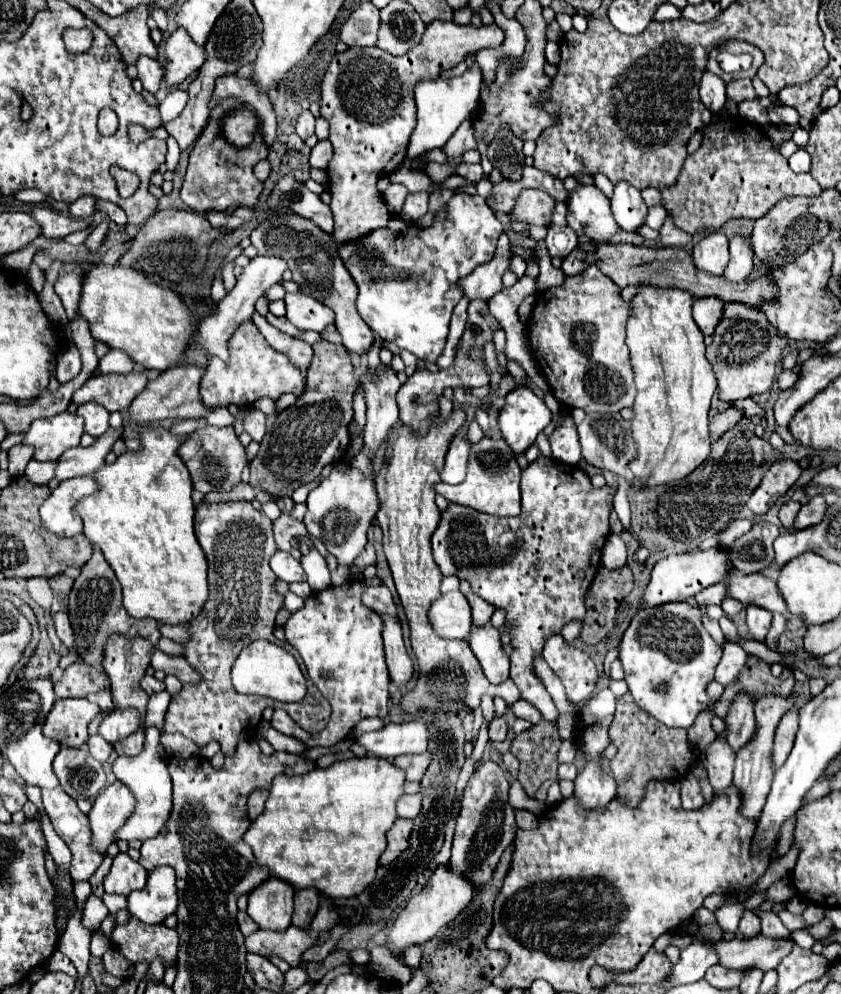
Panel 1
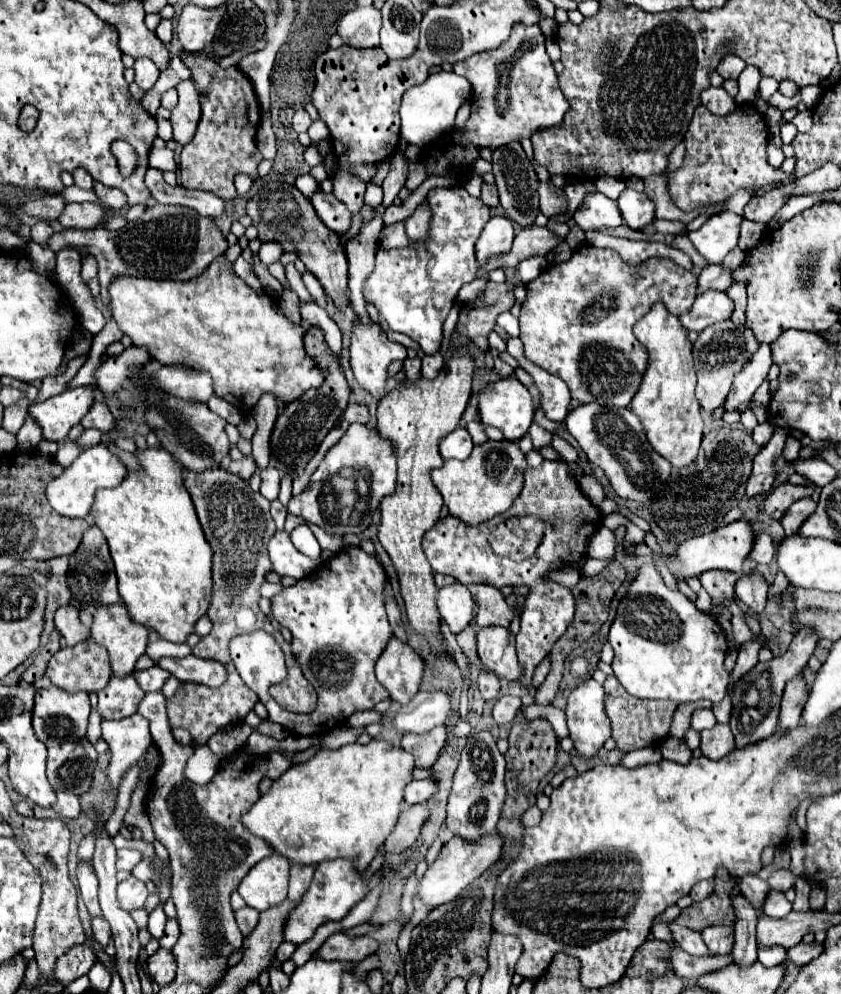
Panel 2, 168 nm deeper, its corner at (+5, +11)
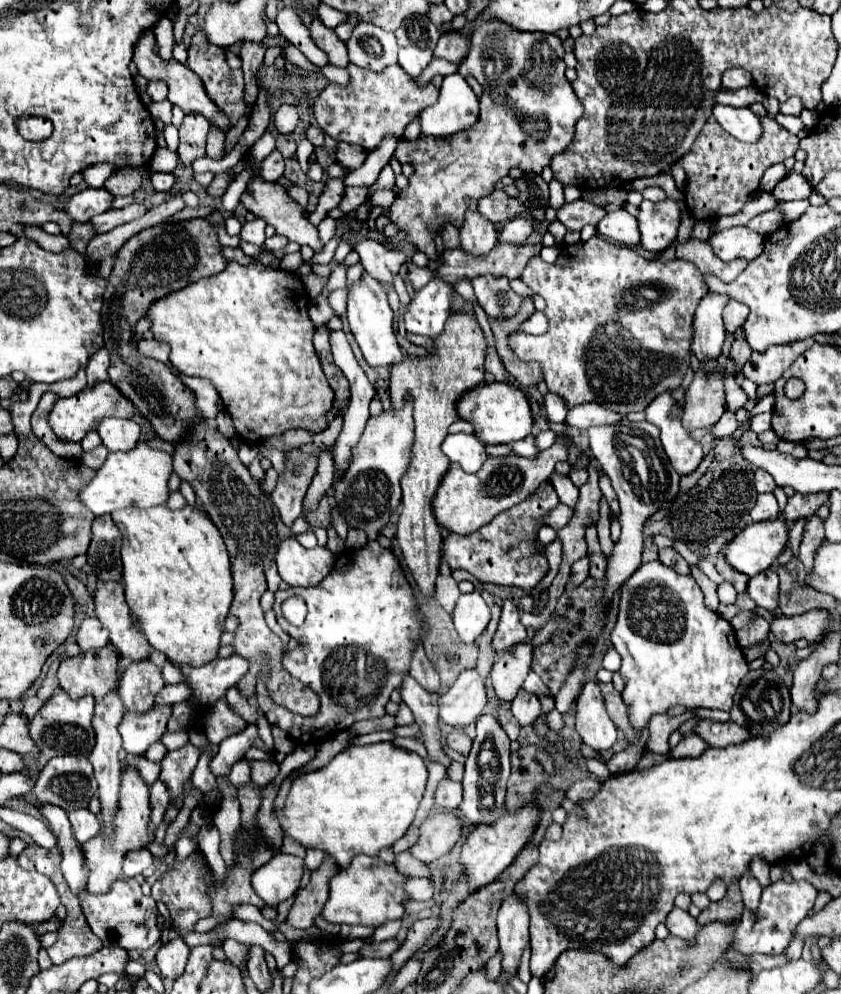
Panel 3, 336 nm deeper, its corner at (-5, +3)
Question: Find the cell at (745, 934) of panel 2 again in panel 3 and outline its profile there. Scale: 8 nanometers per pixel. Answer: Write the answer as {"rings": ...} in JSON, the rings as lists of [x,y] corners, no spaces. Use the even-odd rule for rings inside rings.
{"rings":[[[749,871],[739,879],[739,883],[741,883],[741,893],[743,893],[745,909],[749,909],[751,913],[755,913],[757,907],[759,907],[759,899],[761,899],[761,891],[763,891],[763,889],[761,889],[759,883],[755,881],[755,877],[751,877]]]}

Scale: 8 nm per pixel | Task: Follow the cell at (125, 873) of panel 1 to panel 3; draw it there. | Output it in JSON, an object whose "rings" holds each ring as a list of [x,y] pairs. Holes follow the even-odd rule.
{"rings":[[[141,847],[141,849],[129,851],[123,857],[123,875],[125,877],[135,877],[135,875],[143,873],[151,863],[153,863],[153,855],[151,855],[149,849]]]}

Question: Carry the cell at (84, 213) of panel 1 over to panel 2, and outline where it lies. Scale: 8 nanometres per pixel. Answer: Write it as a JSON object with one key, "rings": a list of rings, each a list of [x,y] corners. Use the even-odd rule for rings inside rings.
{"rings":[[[75,169],[73,171],[73,179],[75,185],[81,189],[93,189],[93,179],[89,177],[89,173],[85,173],[85,169]]]}

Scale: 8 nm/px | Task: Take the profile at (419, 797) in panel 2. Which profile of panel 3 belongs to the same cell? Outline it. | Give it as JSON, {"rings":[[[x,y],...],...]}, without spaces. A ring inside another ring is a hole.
{"rings":[[[449,779],[439,781],[435,791],[435,805],[455,809],[461,805],[461,783],[453,783]]]}

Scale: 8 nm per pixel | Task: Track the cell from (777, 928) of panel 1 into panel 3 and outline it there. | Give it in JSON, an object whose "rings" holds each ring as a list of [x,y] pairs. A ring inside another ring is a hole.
{"rings":[[[759,859],[751,861],[749,871],[751,871],[751,873],[753,873],[753,877],[759,881],[759,885],[761,885],[761,887],[771,885],[771,881],[769,881],[769,865],[767,865],[765,861],[759,861]]]}

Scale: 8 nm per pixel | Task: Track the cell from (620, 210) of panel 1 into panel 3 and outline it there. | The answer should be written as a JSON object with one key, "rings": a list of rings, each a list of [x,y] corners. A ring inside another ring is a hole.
{"rings":[[[663,199],[659,203],[643,201],[639,205],[639,231],[641,231],[641,247],[647,251],[663,251],[667,249],[675,237],[679,227],[679,203],[673,199]]]}

